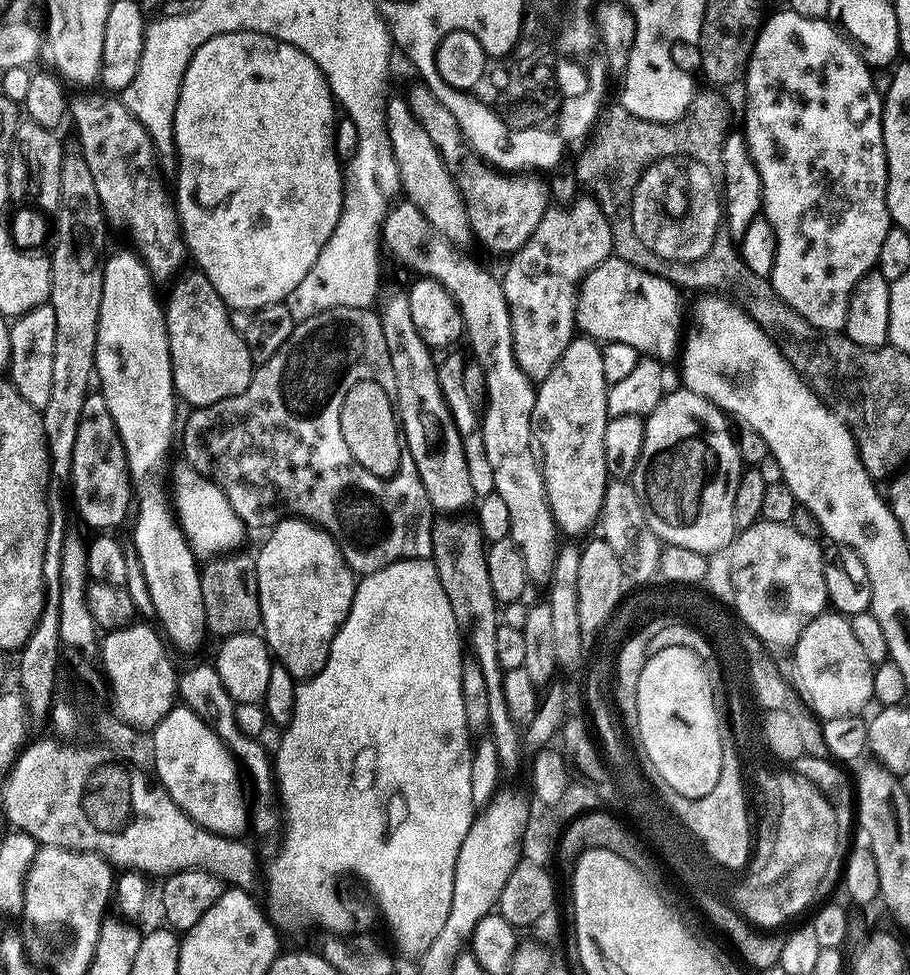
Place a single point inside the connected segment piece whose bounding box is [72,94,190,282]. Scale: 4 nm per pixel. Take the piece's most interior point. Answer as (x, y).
(122, 157)

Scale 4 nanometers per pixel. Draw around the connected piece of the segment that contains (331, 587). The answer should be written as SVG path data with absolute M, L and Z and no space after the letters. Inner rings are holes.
M285 518L273 525L260 552L255 553L256 581L260 599L260 628L268 651L290 670L292 679L299 682L318 674L329 656L329 648L342 622L349 614L358 583L355 573L346 562L337 542L330 533L310 520Z

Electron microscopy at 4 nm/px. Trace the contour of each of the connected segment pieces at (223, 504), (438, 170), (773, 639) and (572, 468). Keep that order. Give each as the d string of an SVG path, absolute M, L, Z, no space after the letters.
M186 462L172 472L172 490L170 486L170 503L176 514L176 521L188 539L192 551L200 558L215 558L239 549L244 540L246 525L230 506L226 494L213 480L198 474Z
M389 99L388 137L392 143L392 153L398 166L398 184L404 187L403 195L411 204L416 204L418 210L422 210L422 214L430 222L430 226L434 226L436 232L444 233L444 237L446 237L451 244L465 246L464 244L473 243L472 227L468 221L468 211L464 205L464 199L460 196L460 191L454 182L454 178L450 174L450 170L444 164L444 159L438 150L438 146L434 146L434 142L430 140L430 134L426 134L426 130L422 130L418 118L410 110L407 99Z
M761 518L750 527L743 529L730 545L732 557L729 558L728 564L732 567L732 592L736 595L734 611L736 615L743 620L744 625L752 631L760 641L763 641L765 645L771 646L773 649L775 649L774 647L791 649L795 646L804 627L806 627L813 618L821 615L830 604L828 599L828 587L826 586L826 574L824 573L824 548L821 547L821 545L816 545L806 533L799 532L798 529L792 527L793 525L791 523L770 522L769 520Z
M577 335L562 350L562 358L546 374L546 378L539 381L536 390L536 405L532 411L534 417L534 440L538 445L538 456L544 469L544 485L548 495L548 505L552 511L552 517L556 520L556 527L568 538L580 536L592 523L594 525L601 519L604 491L610 477L606 466L606 454L604 453L604 439L606 438L606 426L609 422L608 407L608 383L602 374L601 345L597 341L583 335Z

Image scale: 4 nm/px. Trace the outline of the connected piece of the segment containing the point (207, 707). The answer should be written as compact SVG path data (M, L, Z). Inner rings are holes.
M215 663L192 664L185 672L183 669L178 676L178 696L183 707L194 710L194 714L198 714L198 718L202 718L202 722L206 722L206 726L210 726L210 730L214 730L218 738L222 738L222 742L232 751L241 769L246 773L251 791L252 788L256 791L256 797L253 795L250 800L251 831L256 831L260 836L270 835L275 828L277 831L282 824L282 812L278 807L273 757L260 745L261 741L257 737L247 736L242 734L242 730L238 730L238 718L234 718L237 703L226 690L226 686L222 686L222 678L218 678Z

